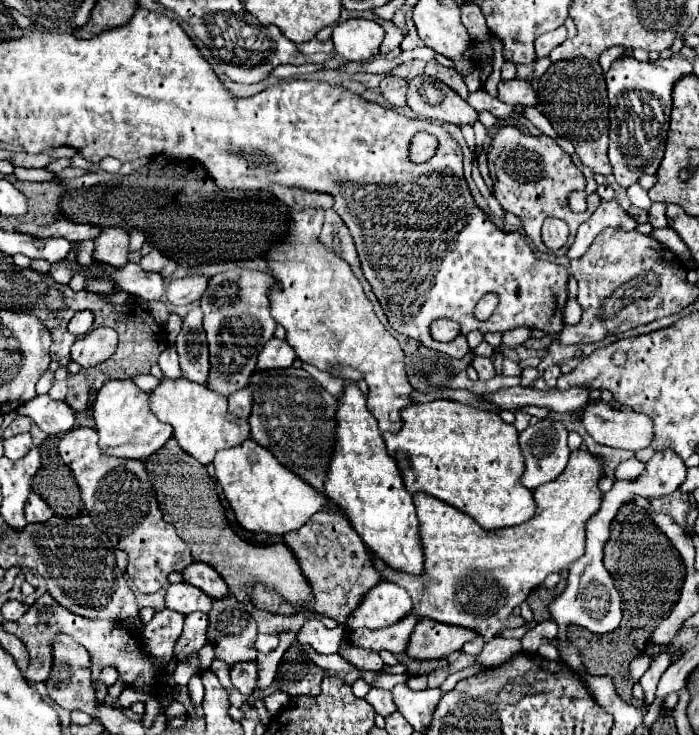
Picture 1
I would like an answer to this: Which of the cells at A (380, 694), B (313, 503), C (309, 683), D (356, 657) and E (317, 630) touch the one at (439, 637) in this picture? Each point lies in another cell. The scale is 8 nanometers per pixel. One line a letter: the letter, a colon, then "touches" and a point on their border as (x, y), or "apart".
A: apart
B: apart
C: apart
D: apart
E: apart

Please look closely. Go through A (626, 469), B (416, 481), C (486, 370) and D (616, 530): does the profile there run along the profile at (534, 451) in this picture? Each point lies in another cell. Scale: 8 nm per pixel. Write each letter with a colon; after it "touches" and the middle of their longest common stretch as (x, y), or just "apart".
A: apart
B: touches (525, 464)
C: apart
D: apart

